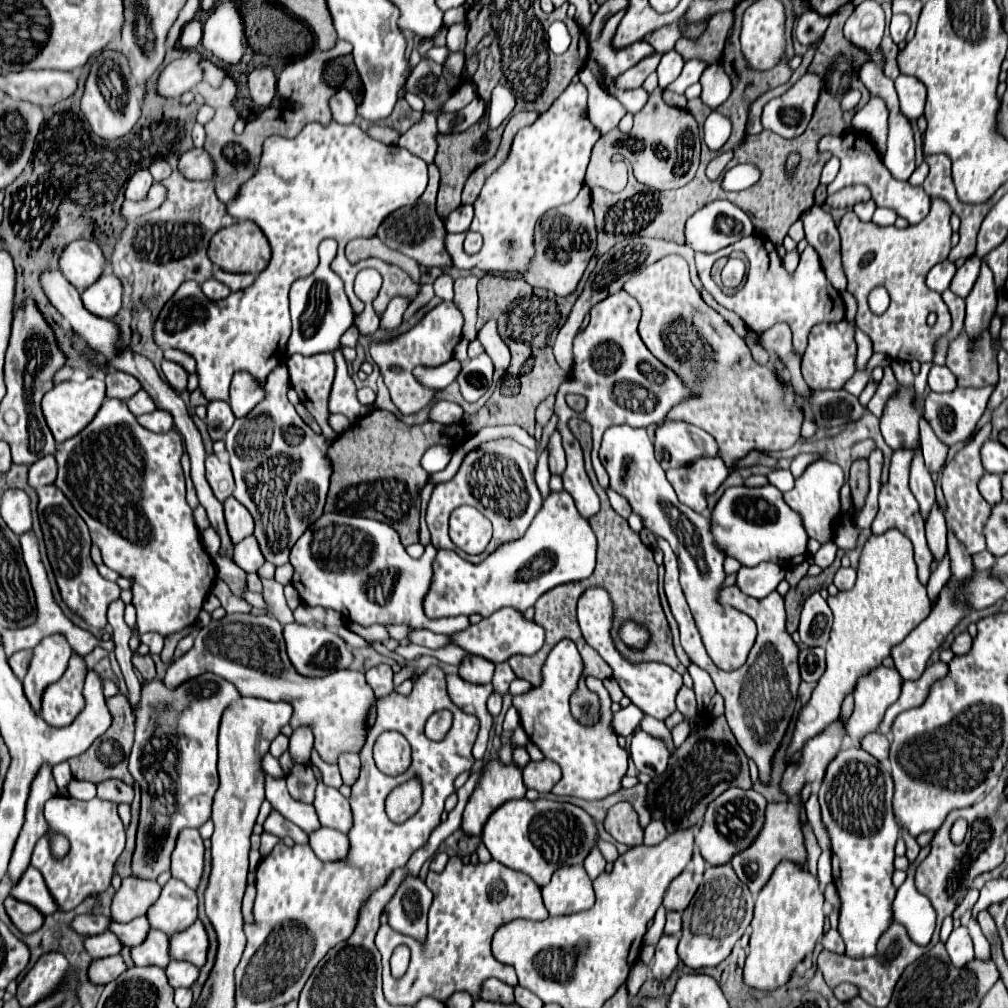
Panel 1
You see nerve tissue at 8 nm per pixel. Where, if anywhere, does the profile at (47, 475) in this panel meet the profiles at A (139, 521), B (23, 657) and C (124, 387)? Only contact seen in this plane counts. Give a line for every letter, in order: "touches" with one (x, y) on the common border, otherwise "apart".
A: touches (56, 468)
B: apart
C: apart

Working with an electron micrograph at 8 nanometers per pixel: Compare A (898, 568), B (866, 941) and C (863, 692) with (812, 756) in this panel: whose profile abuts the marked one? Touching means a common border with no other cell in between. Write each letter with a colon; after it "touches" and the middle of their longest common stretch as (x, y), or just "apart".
A: touches (819, 732)
B: touches (828, 764)
C: touches (846, 729)

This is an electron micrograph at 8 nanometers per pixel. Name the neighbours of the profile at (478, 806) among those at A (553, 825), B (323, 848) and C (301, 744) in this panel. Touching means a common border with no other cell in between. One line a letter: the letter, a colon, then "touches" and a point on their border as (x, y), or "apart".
A: touches (498, 808)
B: apart
C: apart

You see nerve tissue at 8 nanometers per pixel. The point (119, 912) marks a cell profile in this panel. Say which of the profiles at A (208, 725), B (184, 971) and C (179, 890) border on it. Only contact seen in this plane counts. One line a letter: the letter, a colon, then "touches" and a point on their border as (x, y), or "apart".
A: touches (142, 877)
B: apart
C: touches (153, 901)

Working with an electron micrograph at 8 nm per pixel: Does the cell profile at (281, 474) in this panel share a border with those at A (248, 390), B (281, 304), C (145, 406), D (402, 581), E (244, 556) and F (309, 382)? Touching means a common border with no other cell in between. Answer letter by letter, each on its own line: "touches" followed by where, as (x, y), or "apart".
A: touches (254, 406)
B: touches (270, 372)
C: apart
D: touches (302, 534)
E: touches (259, 546)
F: touches (287, 373)

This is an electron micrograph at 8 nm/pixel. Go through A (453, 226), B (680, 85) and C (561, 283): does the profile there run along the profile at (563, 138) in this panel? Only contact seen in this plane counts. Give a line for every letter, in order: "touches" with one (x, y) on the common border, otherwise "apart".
A: touches (472, 218)
B: apart
C: touches (535, 225)

